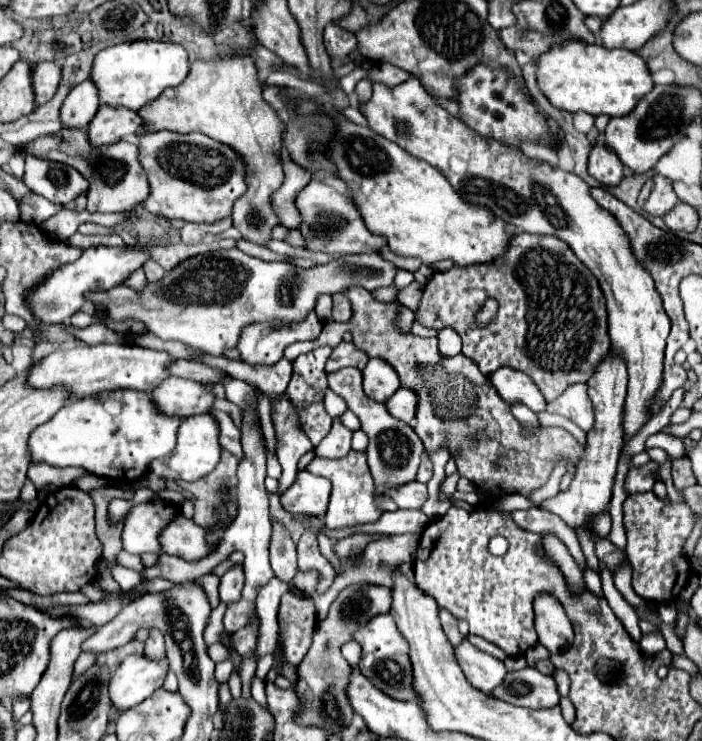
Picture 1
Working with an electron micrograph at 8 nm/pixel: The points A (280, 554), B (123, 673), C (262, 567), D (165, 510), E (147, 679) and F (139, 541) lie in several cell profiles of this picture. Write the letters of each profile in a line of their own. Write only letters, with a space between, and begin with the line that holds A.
A
B E
C
D F

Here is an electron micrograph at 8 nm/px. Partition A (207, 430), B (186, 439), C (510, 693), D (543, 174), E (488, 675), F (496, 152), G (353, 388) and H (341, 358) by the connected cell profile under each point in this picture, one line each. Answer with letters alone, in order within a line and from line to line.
A B
C
D F
E
G
H

